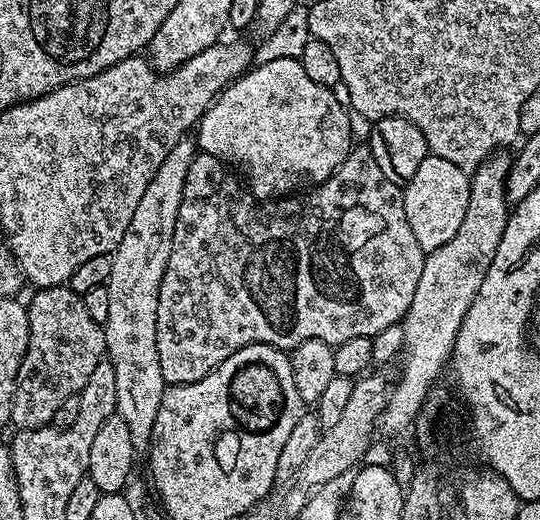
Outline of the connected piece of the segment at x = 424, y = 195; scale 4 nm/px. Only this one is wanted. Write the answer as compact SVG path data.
M429 153L418 172L414 172L407 186L403 187L406 220L410 220L410 229L425 252L442 248L446 240L454 240L462 219L466 217L466 207L470 205L471 183L469 171L458 168L458 164L450 164L450 160L442 160L442 156Z

